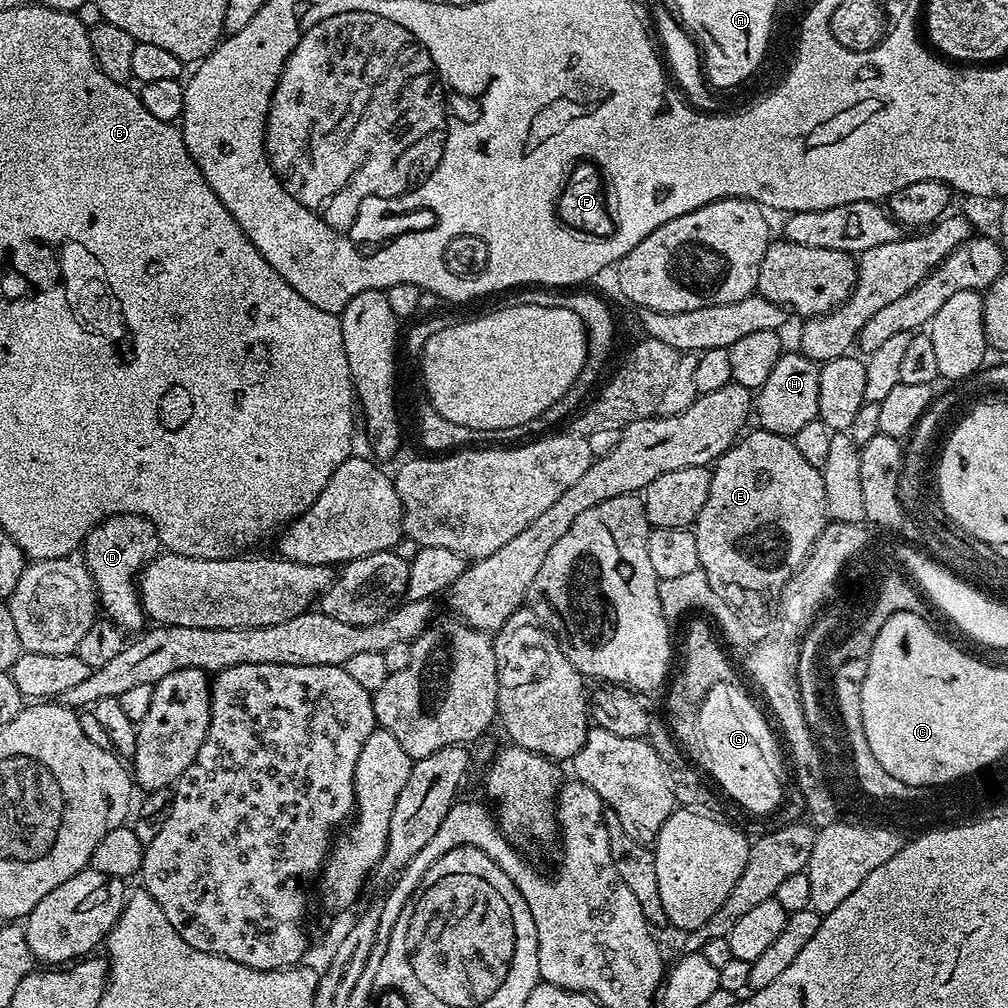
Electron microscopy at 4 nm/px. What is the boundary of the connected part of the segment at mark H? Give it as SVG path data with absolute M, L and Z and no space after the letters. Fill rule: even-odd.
M799 350L785 351L778 358L774 370L770 370L770 378L755 393L754 416L760 419L759 427L770 434L796 436L806 422L817 419L818 410L818 382L820 370L817 361L811 360Z

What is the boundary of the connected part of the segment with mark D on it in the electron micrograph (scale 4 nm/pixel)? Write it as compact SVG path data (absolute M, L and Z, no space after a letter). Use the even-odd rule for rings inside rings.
M138 514L109 516L84 539L82 563L96 584L99 607L103 615L124 629L125 633L136 634L145 627L146 617L144 607L140 605L138 577L146 565L156 559L161 548L152 523Z

